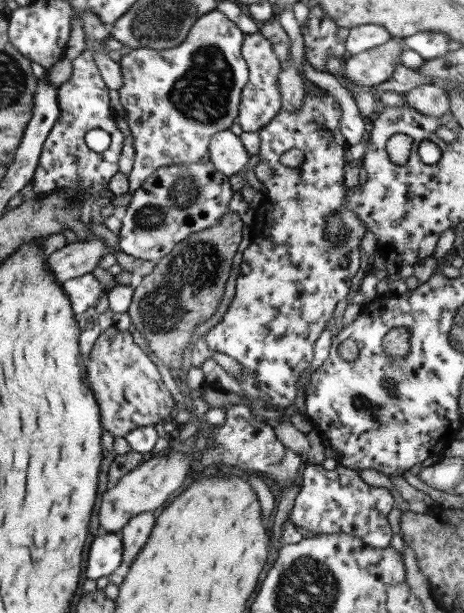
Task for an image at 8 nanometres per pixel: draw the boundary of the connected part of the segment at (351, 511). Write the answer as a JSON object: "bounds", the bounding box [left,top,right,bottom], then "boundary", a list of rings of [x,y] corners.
{"bounds":[287,463,394,548],"boundary":[[[306,463],[302,470],[301,487],[287,518],[307,535],[348,533],[362,539],[364,545],[384,548],[389,546],[394,534],[387,521],[393,505],[388,489],[367,485],[350,468],[337,464],[333,470],[326,470],[322,465]]]}

